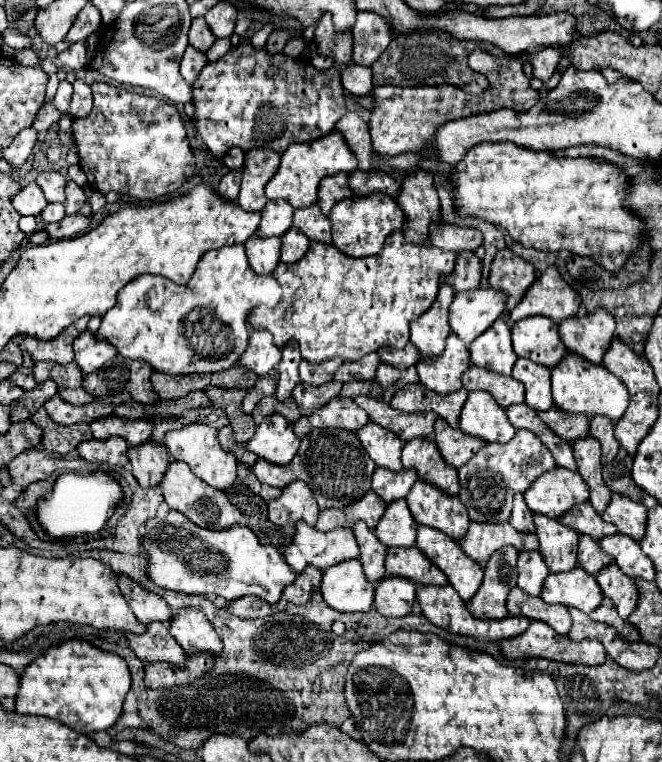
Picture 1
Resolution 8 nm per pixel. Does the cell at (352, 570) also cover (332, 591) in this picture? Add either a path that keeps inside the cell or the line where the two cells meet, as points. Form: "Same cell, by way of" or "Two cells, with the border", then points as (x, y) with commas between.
Same cell, by way of (346, 583)

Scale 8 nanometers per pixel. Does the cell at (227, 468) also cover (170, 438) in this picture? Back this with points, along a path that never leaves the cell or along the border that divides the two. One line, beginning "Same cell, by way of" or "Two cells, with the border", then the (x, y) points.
Same cell, by way of (196, 451)

